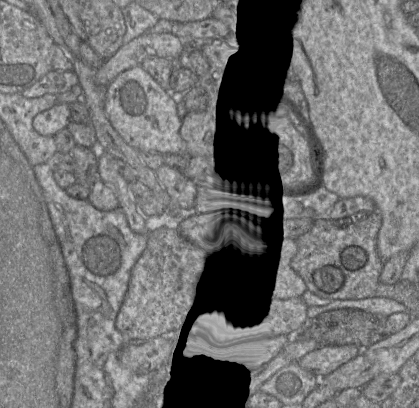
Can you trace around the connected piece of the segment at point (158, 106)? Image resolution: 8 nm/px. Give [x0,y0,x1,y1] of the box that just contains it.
[105,66,187,154]

